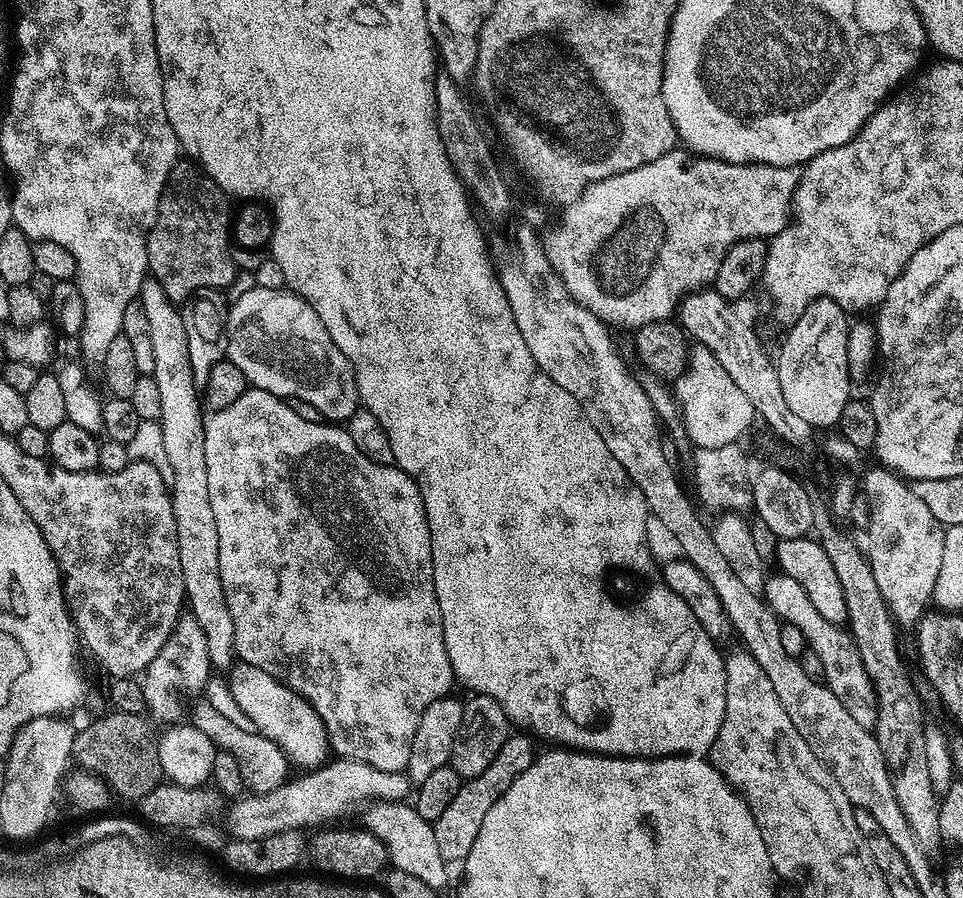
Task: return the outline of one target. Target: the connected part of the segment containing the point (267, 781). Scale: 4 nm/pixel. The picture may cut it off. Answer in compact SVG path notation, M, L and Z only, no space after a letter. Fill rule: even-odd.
M206 702L196 703L200 704L194 705L193 708L191 705L190 708L191 725L206 734L206 737L216 744L219 751L229 752L234 754L234 758L238 758L238 770L242 770L244 787L249 793L266 794L270 790L282 786L284 781L289 779L290 761L288 755L277 744L270 742L270 738L261 736L257 731L247 732L239 729L238 726L234 726L234 722L222 718L222 714L218 714L218 710L214 710L214 706L210 706Z

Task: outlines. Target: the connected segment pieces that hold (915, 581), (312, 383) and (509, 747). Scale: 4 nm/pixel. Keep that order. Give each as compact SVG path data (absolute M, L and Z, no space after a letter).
M875 467L864 478L869 506L866 554L895 623L901 629L912 630L919 625L936 589L945 552L946 528L936 520L927 504L912 492L903 477L883 467Z
M249 287L249 292L244 292L228 308L228 350L227 359L242 370L248 379L249 385L261 388L270 394L281 398L291 398L308 402L316 407L321 417L328 422L344 422L356 412L356 404L361 403L360 391L356 385L356 369L342 354L336 340L328 333L328 327L318 318L314 306L308 300L289 290L262 290Z
M509 735L508 741L504 743L494 762L490 762L490 766L482 774L478 774L478 778L461 783L458 798L450 802L444 817L434 824L436 834L440 838L440 853L446 862L463 862L470 854L474 838L478 838L478 830L482 830L482 818L490 814L490 806L494 806L494 802L498 802L498 798L502 798L502 794L506 794L506 790L510 790L514 781L532 764L532 743L534 740L531 735Z

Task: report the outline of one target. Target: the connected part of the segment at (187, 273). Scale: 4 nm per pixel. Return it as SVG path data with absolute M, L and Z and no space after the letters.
M177 163L172 171L170 191L148 236L149 273L160 281L174 302L181 302L191 292L228 288L238 277L232 257L234 210L232 214L230 197L195 163L184 163Z

